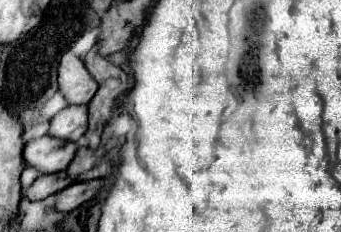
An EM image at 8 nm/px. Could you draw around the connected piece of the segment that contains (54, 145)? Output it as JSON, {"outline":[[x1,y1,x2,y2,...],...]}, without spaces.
{"outline":[[43,135,27,141,25,163,37,167,43,173,65,171,75,159,77,151,79,151,79,145,75,141,63,141,51,135]]}

